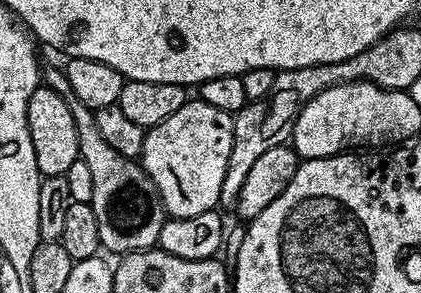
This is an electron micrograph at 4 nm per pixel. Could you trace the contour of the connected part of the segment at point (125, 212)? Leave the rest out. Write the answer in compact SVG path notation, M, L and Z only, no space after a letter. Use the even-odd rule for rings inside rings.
M45 66L42 71L43 84L48 85L52 90L57 91L66 100L66 105L70 109L70 113L74 118L77 128L78 147L80 158L89 168L91 177L93 178L93 194L91 195L91 207L94 215L97 216L98 233L101 248L107 252L116 253L115 255L123 255L126 253L136 252L142 249L153 248L158 242L163 227L166 214L164 205L161 203L160 193L154 187L153 181L143 169L143 166L137 160L119 155L118 151L111 147L106 139L99 134L95 112L90 110L84 103L79 102L77 95L70 88L67 82L63 68L59 66Z

